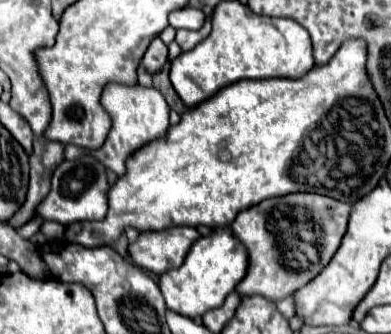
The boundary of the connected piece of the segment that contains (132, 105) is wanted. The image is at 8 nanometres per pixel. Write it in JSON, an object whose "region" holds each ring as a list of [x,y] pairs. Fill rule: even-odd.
{"region":[[[109,84],[103,90],[101,104],[103,104],[103,108],[109,112],[109,116],[113,120],[113,128],[111,128],[103,148],[89,152],[89,150],[83,150],[83,148],[65,146],[65,160],[67,160],[69,152],[75,158],[81,156],[81,154],[93,154],[93,156],[97,156],[97,160],[101,160],[101,164],[105,164],[109,170],[117,172],[117,176],[125,176],[127,158],[131,154],[135,154],[139,148],[143,148],[145,144],[149,144],[151,140],[163,138],[167,134],[167,128],[169,128],[169,106],[167,106],[165,98],[155,88],[143,88],[139,84],[135,84],[135,86]]]}

